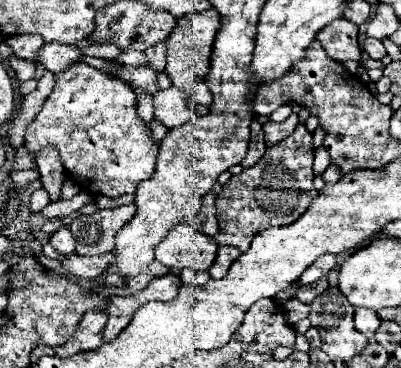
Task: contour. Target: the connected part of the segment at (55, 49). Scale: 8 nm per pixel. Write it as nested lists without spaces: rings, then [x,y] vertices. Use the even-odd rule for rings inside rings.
[[[44,44],[38,52],[38,58],[34,60],[34,64],[42,66],[48,72],[62,72],[64,68],[68,68],[70,64],[80,60],[80,48],[74,44]]]

